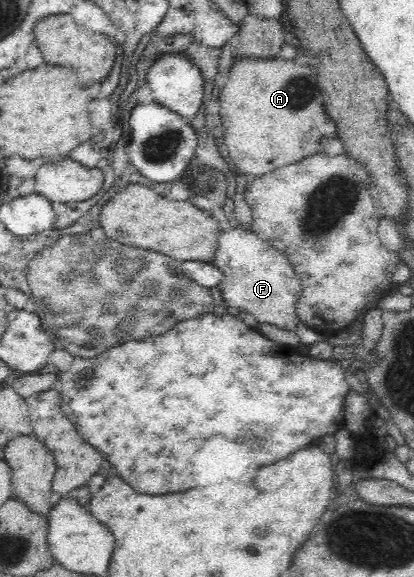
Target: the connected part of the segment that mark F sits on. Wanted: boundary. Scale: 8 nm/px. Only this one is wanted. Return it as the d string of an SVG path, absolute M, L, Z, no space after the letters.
M239 226L220 231L211 263L223 271L223 280L210 289L217 306L224 306L232 312L248 312L261 324L271 324L288 332L296 331L296 325L300 322L296 304L302 286L287 256L263 242L252 231Z

